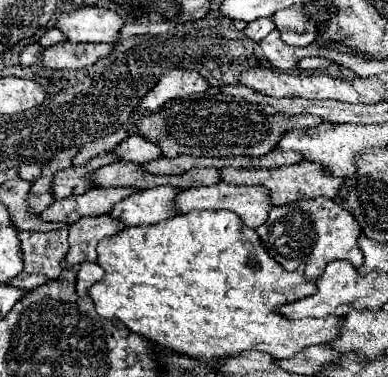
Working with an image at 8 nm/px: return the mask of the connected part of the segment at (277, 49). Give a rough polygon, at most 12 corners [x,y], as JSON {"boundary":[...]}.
{"boundary":[[273,30],[259,42],[267,60],[283,70],[295,68],[299,58],[317,56],[321,48],[371,60],[355,54],[343,42],[289,46]]}

